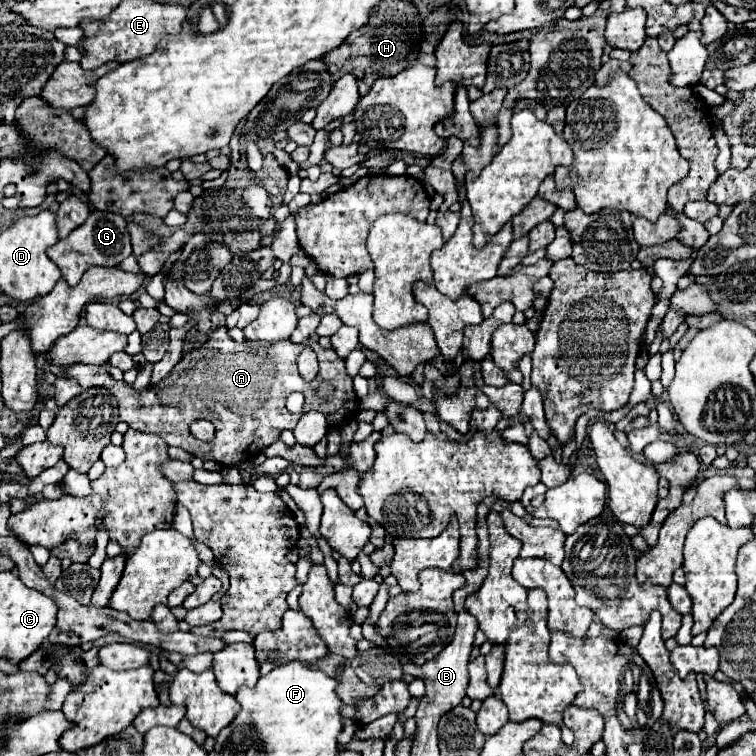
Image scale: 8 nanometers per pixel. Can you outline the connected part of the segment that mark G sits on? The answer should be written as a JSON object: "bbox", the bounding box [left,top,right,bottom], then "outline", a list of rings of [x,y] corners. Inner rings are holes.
{"bbox":[47,210,131,286],"outline":[[[93,210],[85,224],[75,228],[69,236],[61,238],[47,250],[47,256],[59,266],[63,278],[75,286],[89,266],[117,266],[131,254],[131,240],[127,234],[127,222],[119,214]]]}

